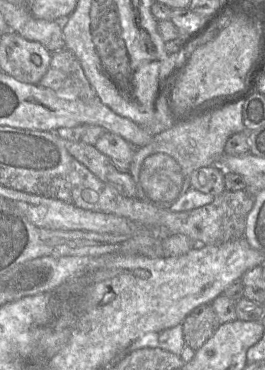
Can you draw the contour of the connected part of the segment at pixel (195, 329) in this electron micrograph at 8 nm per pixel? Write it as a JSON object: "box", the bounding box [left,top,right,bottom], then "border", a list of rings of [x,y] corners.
{"box":[183,303,221,350],"border":[[[206,303],[196,307],[183,320],[183,338],[187,346],[198,350],[221,324],[214,308]]]}

